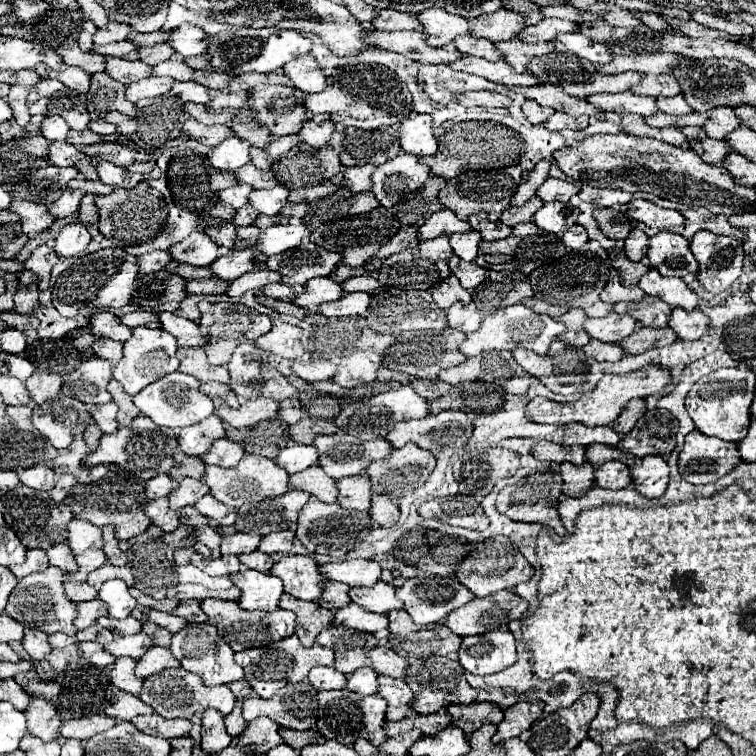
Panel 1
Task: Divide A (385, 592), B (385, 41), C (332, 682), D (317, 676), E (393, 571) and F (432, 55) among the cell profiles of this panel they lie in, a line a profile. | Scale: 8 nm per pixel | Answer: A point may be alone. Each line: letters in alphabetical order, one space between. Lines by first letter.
A
B F
C D
E

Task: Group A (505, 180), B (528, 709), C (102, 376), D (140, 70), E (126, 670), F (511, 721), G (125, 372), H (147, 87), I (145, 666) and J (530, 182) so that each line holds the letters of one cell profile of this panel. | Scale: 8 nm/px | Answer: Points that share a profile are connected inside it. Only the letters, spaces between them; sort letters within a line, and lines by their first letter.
A
B F
C
D
E
G
H
I
J

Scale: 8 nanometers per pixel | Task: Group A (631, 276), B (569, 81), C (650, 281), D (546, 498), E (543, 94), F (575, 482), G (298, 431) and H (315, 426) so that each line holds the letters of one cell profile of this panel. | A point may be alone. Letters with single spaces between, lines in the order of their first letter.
A
B
C
D
E
F
G H

